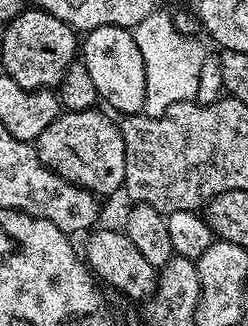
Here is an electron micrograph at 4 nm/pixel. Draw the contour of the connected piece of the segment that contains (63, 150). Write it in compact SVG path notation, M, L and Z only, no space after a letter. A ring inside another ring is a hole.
M101 110L60 112L57 120L53 120L53 124L49 124L49 128L45 128L33 143L39 159L54 174L96 196L122 191L125 180L125 140L119 131L118 121L114 117L111 119L110 113L102 114Z

